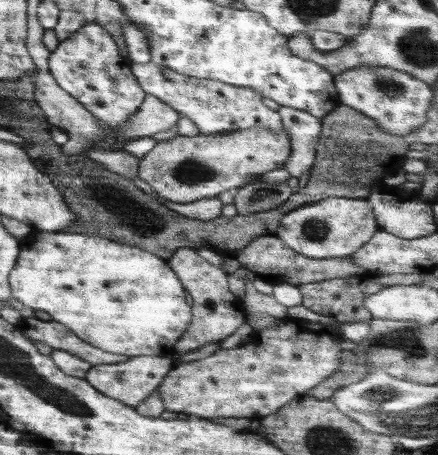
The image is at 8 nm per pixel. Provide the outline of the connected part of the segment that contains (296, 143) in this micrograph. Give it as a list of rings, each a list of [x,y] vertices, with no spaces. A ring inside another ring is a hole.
[[[280,106],[277,114],[282,120],[282,127],[287,128],[291,136],[291,155],[283,163],[283,167],[291,175],[287,184],[296,190],[299,177],[309,172],[315,163],[315,145],[322,130],[322,121],[305,111],[291,107]]]

